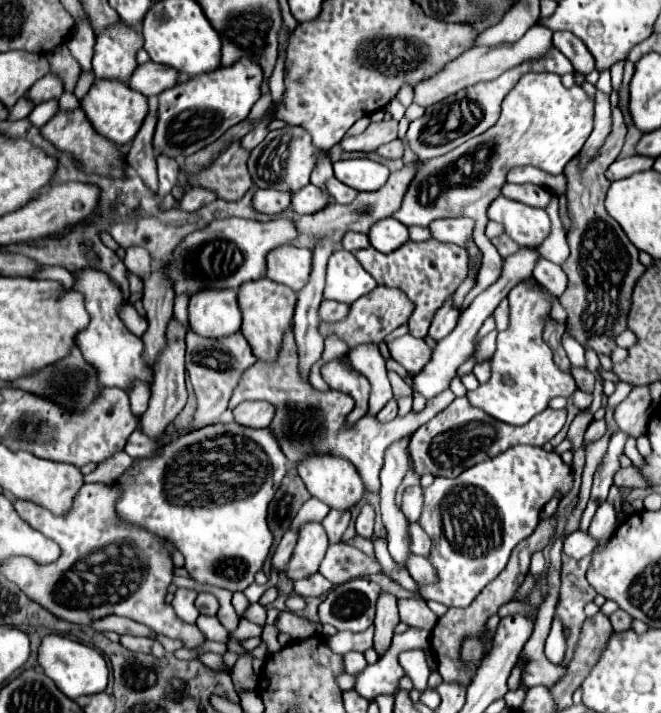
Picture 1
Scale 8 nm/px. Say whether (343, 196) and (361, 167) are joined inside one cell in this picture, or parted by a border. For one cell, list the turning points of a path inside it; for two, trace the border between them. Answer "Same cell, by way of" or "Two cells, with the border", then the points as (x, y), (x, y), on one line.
Two cells, with the border (334, 175), (338, 180), (340, 180), (341, 183), (344, 183), (346, 184), (346, 186), (354, 188), (354, 190), (358, 191)

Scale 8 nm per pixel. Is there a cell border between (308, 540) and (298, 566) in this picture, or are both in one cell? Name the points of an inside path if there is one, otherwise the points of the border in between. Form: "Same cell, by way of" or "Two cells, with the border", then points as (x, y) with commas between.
Same cell, by way of (301, 553)

